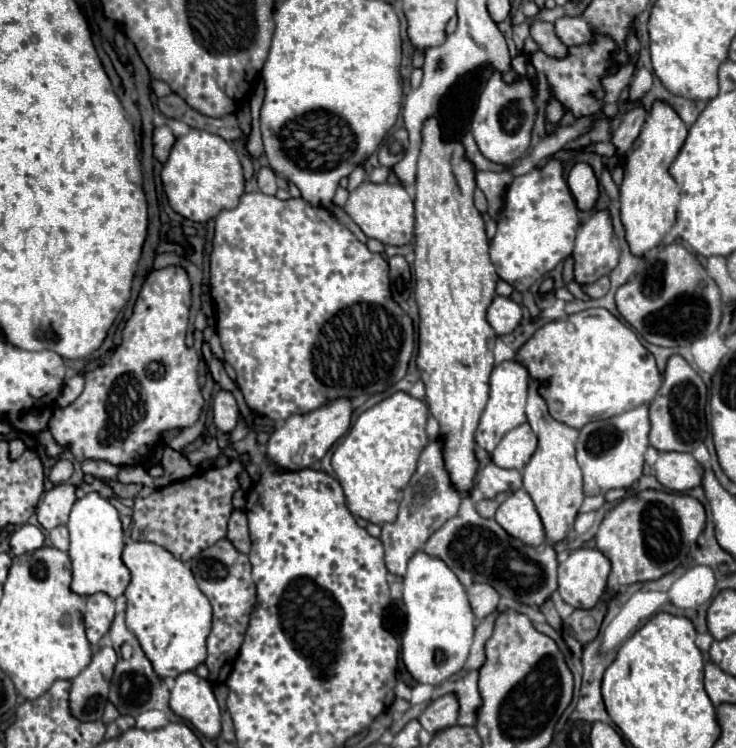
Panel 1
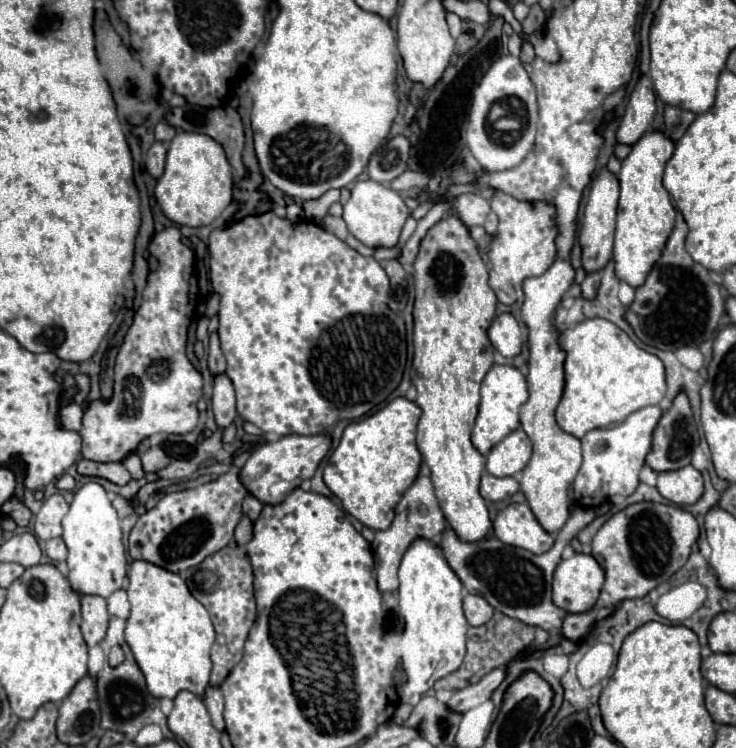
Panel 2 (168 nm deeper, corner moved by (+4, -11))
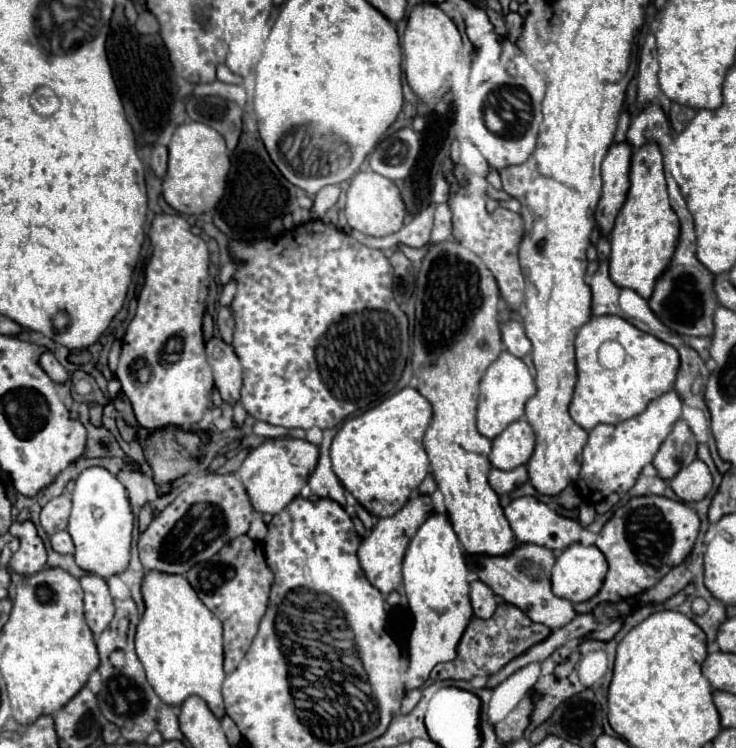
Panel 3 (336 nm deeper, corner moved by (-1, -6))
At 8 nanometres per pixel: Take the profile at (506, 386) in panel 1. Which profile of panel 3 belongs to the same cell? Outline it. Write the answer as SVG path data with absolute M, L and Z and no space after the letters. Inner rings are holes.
M503 344L501 356L487 370L483 370L481 389L479 382L477 430L479 430L479 434L483 434L489 440L493 440L495 436L499 436L503 432L503 426L509 426L511 422L525 418L525 402L527 404L527 400L533 398L533 394L535 394L537 388L535 388L535 380L533 380L530 368L525 366L523 362L523 358L517 358L517 356L509 354L509 350Z

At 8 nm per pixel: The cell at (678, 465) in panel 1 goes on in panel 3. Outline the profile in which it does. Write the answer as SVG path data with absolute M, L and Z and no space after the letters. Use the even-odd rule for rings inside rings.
M693 460L689 466L679 470L675 478L669 480L669 486L683 502L697 502L709 494L713 478L709 468L701 460Z

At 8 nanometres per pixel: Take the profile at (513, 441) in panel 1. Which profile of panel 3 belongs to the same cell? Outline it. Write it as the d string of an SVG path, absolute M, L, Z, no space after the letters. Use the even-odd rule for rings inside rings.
M527 420L509 424L495 440L489 462L499 470L513 470L527 464L535 450L535 434Z

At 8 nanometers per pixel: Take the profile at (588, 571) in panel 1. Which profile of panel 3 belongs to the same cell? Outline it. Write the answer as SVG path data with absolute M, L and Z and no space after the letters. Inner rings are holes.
M571 544L553 566L553 592L573 604L591 600L603 586L607 562L597 546Z

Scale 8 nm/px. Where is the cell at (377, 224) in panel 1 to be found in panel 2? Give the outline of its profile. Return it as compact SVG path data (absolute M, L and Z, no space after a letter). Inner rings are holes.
M366 179L366 181L356 181L356 185L352 187L352 195L348 199L348 203L344 205L344 215L342 219L346 221L348 225L348 231L360 239L364 245L368 247L394 247L398 243L398 235L400 235L400 229L404 225L404 221L410 217L410 215L424 215L428 211L428 205L422 203L418 205L414 211L410 211L404 203L404 199L400 195L396 195L396 191L392 189L380 189L382 185L372 181L372 179Z

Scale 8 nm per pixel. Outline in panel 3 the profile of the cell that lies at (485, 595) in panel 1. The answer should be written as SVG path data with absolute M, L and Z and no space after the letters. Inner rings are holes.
M481 580L471 582L471 606L477 618L491 618L491 614L497 608L497 600L493 590L483 584Z

